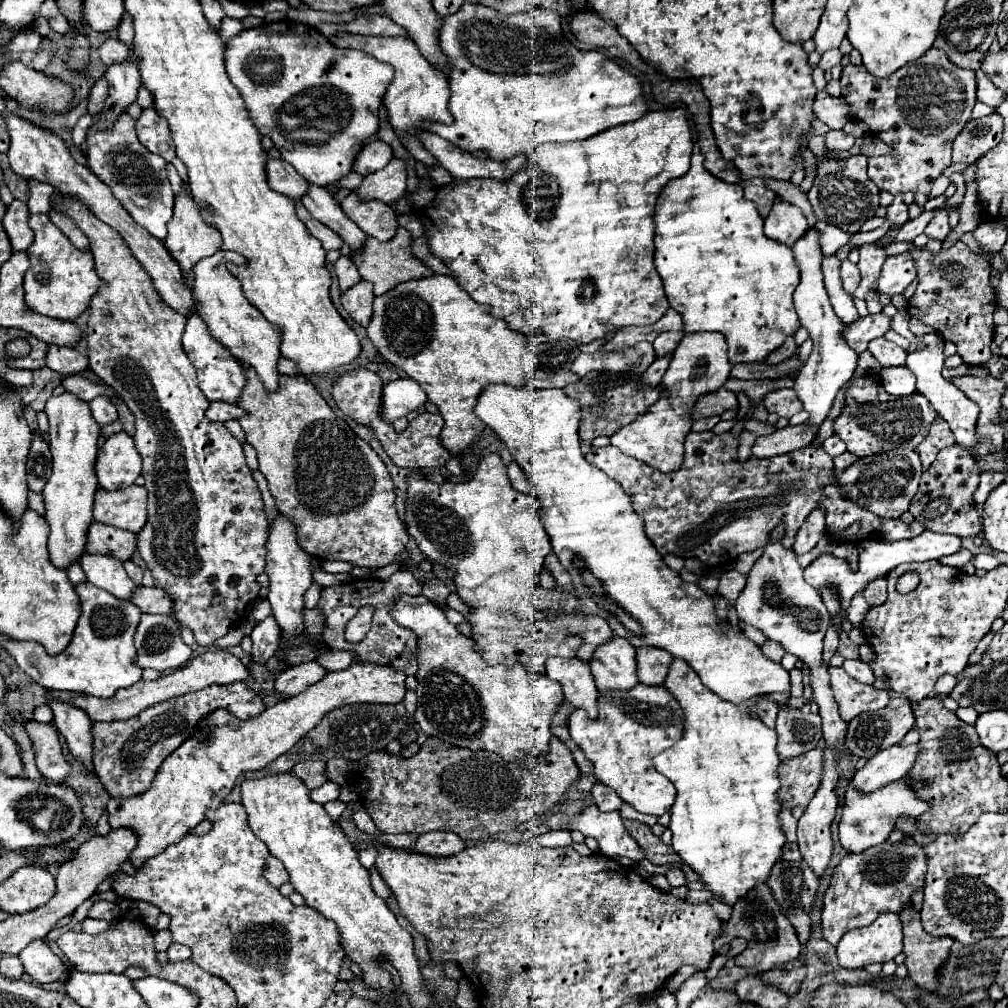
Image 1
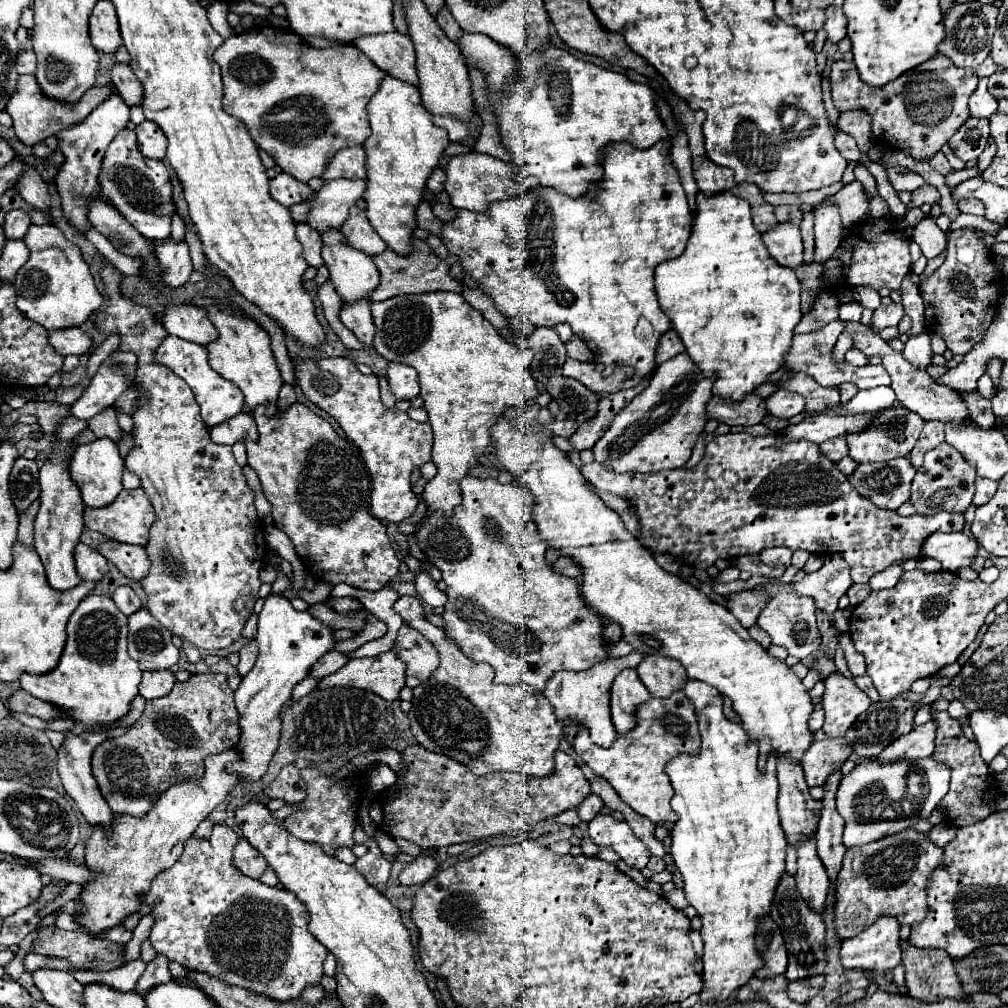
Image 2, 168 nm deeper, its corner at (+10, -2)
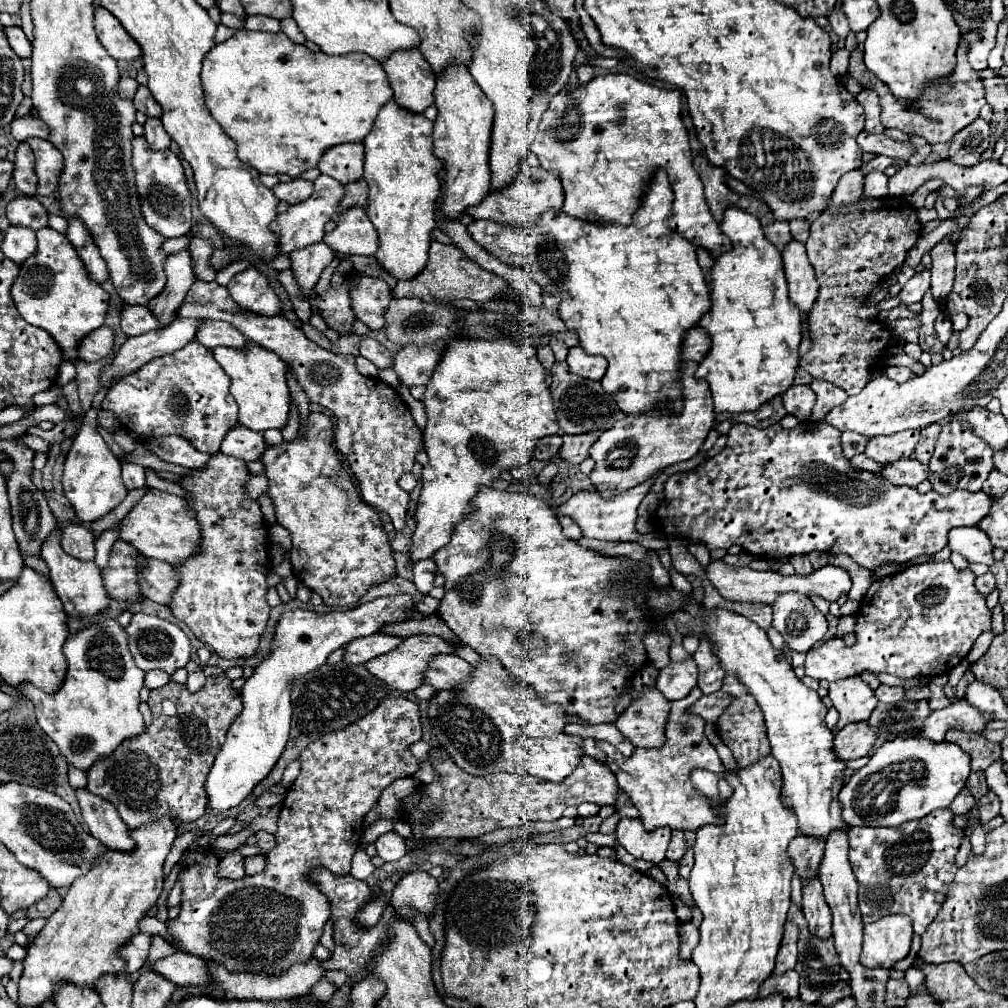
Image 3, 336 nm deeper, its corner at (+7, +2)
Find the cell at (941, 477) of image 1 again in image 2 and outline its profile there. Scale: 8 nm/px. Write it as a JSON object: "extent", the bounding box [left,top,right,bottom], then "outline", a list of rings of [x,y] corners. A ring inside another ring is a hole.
{"extent":[910,441,976,513],"outline":[[[942,441],[938,447],[926,453],[924,465],[916,471],[910,503],[914,505],[916,513],[936,513],[938,509],[946,509],[950,513],[958,511],[964,513],[972,505],[974,497],[974,481],[976,481],[976,469],[972,463],[968,463],[952,445]]]}

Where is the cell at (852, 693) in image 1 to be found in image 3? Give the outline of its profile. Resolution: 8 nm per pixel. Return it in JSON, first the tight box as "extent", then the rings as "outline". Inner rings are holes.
{"extent":[829,677,877,729],"outline":[[[849,677],[831,683],[829,699],[833,701],[833,707],[839,711],[837,729],[843,729],[849,723],[867,721],[877,705],[877,697],[873,695],[871,687],[865,681],[861,681],[861,677]]]}

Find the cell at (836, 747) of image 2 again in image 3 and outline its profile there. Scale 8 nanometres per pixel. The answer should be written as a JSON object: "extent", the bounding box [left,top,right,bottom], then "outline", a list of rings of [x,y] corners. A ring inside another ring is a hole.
{"extent":[833,721,875,763],"outline":[[[867,721],[851,723],[835,733],[833,753],[837,753],[841,761],[849,763],[863,755],[869,755],[873,749],[873,743],[875,743],[875,733],[869,729]]]}

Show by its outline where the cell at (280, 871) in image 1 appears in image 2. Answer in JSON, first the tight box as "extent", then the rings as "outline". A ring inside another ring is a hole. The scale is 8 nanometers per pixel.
{"extent":[234,839,268,879],"outline":[[[240,839],[234,847],[234,865],[240,873],[252,879],[258,879],[268,867],[266,859],[246,839]]]}

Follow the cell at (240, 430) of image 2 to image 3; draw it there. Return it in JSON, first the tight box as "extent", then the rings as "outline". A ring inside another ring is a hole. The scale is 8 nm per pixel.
{"extent":[221,425,265,461],"outline":[[[243,425],[233,427],[221,443],[221,453],[233,455],[233,457],[243,459],[243,461],[255,461],[261,457],[263,451],[265,451],[263,433],[245,429]]]}

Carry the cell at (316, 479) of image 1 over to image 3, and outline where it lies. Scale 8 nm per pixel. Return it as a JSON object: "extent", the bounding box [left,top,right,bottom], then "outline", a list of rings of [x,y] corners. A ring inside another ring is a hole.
{"extent":[261,413,397,607],"outline":[[[309,413],[305,433],[297,435],[293,441],[269,445],[261,455],[261,463],[265,465],[265,475],[269,479],[267,493],[273,499],[277,521],[291,533],[293,539],[291,563],[295,577],[303,579],[303,583],[311,591],[319,593],[325,605],[347,607],[347,603],[357,603],[371,587],[391,581],[397,575],[393,551],[389,545],[389,537],[383,529],[383,521],[377,511],[363,501],[347,463],[337,453],[333,423],[327,415]]]}

